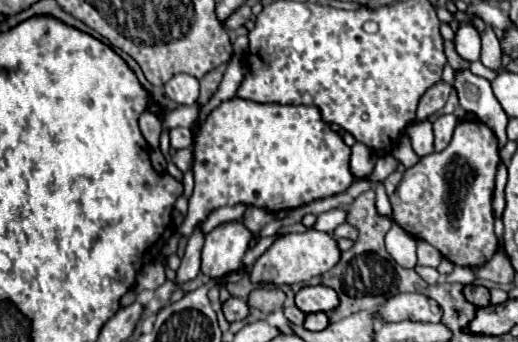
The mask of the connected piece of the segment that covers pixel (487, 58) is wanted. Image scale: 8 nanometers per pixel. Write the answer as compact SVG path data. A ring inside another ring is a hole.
M486 25L484 33L482 33L482 57L480 57L480 61L492 71L500 71L502 49L500 49L500 41L494 35L494 29L490 25Z

